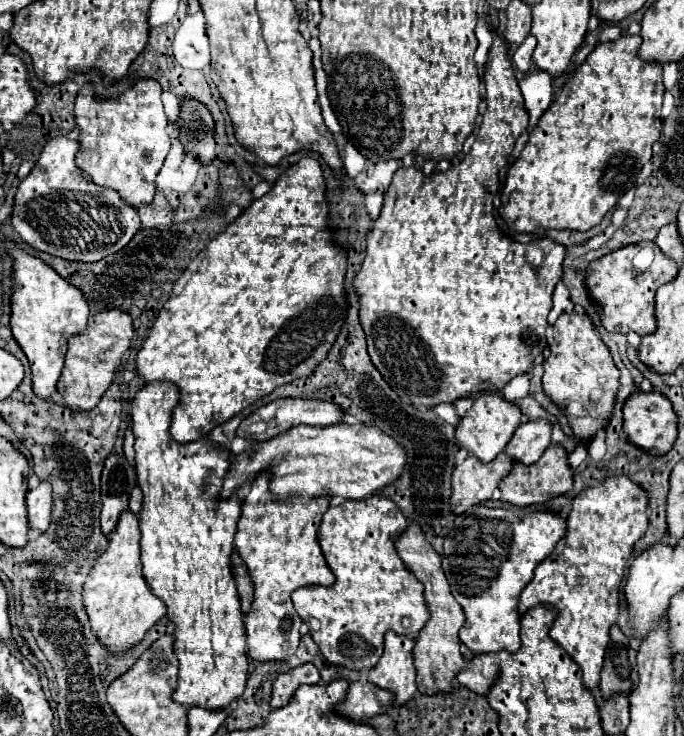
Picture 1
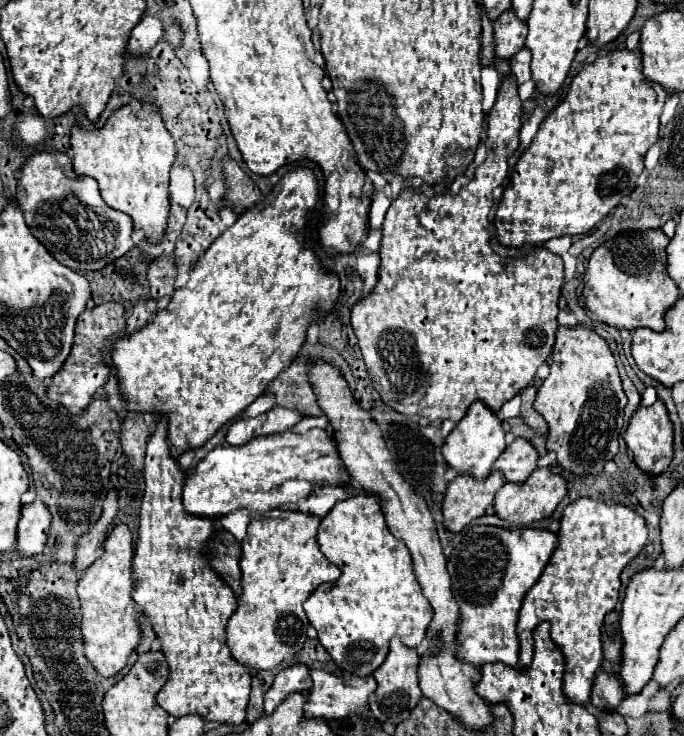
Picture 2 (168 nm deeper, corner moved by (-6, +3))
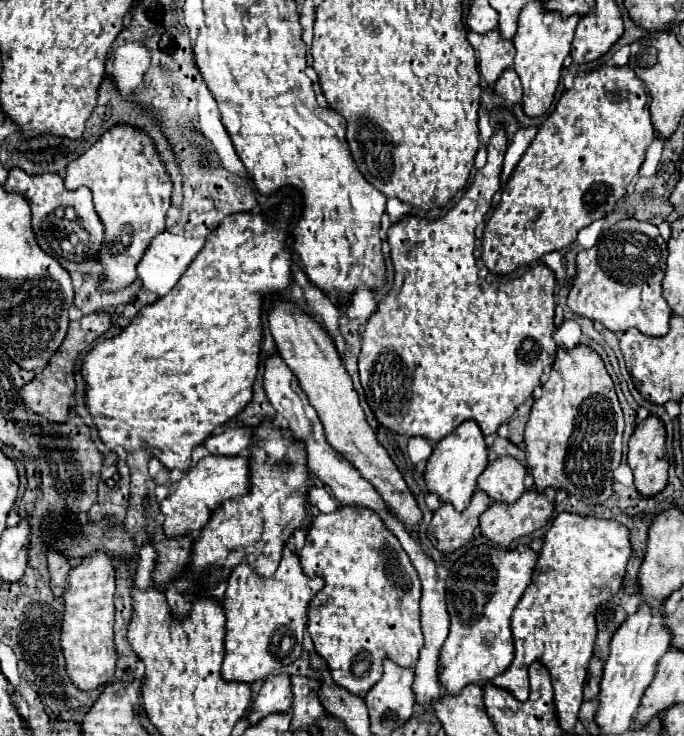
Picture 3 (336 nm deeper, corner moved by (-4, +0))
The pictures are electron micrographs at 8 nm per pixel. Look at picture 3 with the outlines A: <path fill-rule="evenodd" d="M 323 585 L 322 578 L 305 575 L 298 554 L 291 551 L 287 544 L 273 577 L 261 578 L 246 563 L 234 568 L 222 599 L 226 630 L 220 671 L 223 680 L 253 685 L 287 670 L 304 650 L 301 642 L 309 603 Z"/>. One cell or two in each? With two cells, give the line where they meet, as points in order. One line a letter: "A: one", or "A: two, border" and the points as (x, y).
A: one

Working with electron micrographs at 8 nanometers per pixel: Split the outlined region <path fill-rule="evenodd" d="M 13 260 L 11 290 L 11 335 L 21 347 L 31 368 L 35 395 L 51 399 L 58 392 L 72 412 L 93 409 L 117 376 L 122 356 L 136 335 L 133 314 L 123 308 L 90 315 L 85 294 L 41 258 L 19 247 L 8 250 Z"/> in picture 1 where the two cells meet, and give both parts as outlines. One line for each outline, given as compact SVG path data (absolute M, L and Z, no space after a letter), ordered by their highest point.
M19 247L8 250L13 260L13 290L11 290L11 335L21 347L31 368L31 382L35 395L51 399L64 368L68 341L71 336L87 328L91 321L85 294L41 258Z
M123 308L105 310L91 316L87 328L69 338L63 371L56 385L65 406L72 412L93 409L98 404L117 376L122 356L130 350L131 339L136 335L133 327L133 314Z

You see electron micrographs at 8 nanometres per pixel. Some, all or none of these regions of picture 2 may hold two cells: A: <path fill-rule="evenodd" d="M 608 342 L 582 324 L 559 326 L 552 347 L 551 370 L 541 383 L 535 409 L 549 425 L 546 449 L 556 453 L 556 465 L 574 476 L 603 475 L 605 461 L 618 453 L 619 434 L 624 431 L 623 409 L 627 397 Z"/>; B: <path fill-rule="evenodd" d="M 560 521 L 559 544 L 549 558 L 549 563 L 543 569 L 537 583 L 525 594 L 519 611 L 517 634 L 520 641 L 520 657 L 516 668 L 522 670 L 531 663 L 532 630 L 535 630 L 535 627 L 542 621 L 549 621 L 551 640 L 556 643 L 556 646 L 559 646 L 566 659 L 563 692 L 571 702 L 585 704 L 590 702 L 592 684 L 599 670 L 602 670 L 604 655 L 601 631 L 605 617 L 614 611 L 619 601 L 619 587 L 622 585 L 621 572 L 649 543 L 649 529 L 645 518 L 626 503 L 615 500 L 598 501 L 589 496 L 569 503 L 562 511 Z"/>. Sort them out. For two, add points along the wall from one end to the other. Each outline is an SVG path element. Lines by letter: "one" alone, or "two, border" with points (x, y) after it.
A: one
B: one

